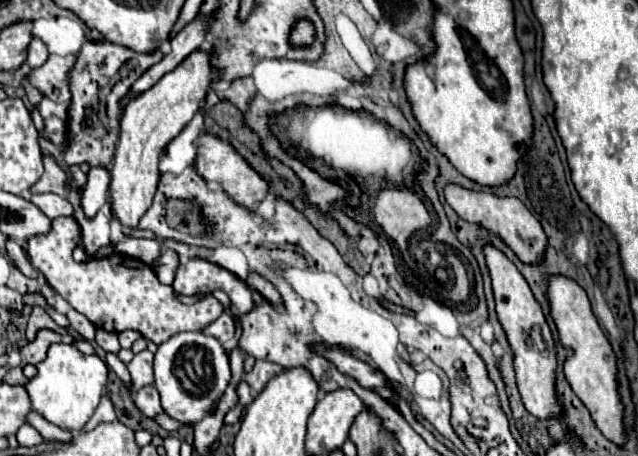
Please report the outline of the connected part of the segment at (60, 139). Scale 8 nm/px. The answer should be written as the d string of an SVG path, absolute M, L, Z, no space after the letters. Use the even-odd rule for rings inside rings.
M54 115L44 119L44 137L56 147L62 147L66 143L66 121L60 121Z

